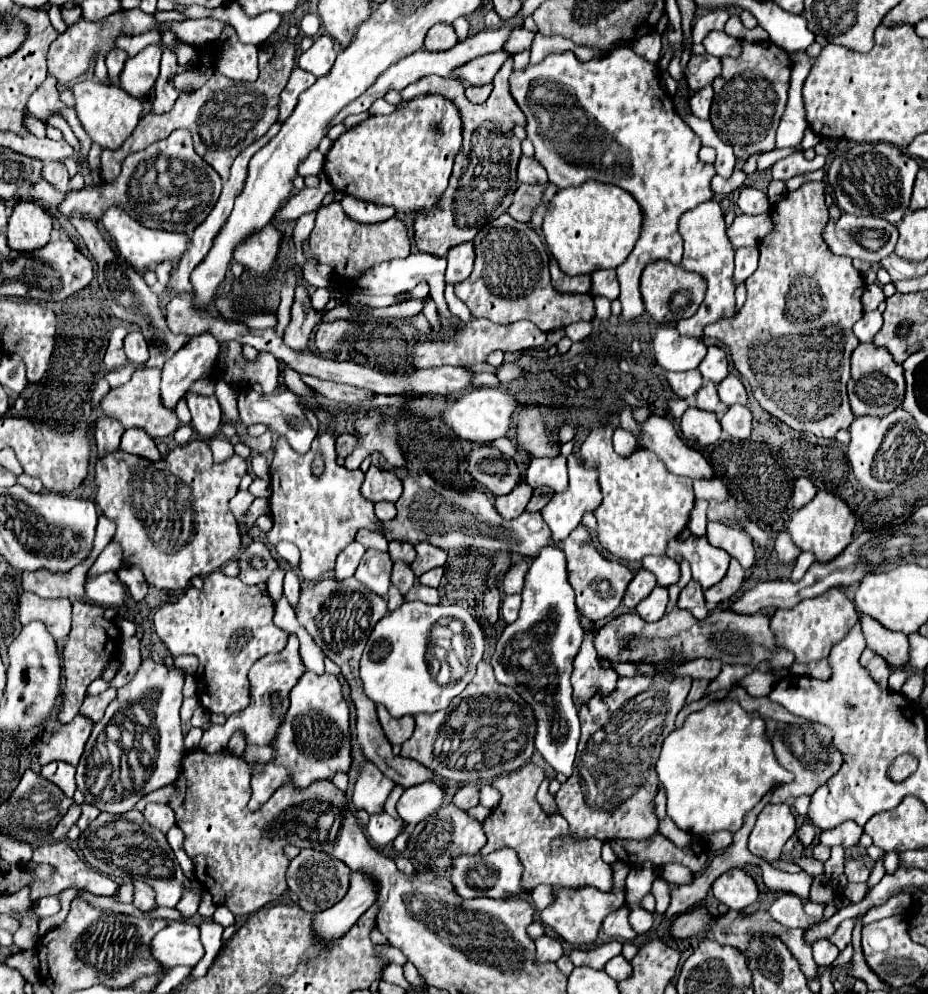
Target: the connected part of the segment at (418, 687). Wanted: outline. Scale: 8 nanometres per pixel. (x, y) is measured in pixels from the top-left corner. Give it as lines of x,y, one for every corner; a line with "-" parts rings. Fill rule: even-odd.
404,601
396,611
382,617
370,633
364,655
360,659
360,677
364,681
364,691
374,703
382,703
392,717
416,715
416,713
434,713
446,709
452,697
464,691
470,679
476,673
476,665
484,655
484,633
478,625
478,619
470,615
460,605
426,605
420,601
-
440,617
456,618
464,623
473,648
468,670
453,684
439,685
431,676
426,663
426,644
432,626

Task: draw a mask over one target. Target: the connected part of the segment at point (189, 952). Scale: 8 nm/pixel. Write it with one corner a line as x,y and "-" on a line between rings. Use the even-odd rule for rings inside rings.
170,923
154,937
152,953
164,967
194,967
204,957
198,927
190,923

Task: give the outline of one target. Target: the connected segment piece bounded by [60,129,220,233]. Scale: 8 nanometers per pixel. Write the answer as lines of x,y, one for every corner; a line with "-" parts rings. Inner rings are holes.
176,129
164,141
156,141
148,149
128,155
122,163
122,173
114,183
102,183
96,189
70,193
60,205
60,211
64,215
92,215
104,213
110,207
120,207
148,229
192,233
210,215
218,197
220,175
196,155
190,131

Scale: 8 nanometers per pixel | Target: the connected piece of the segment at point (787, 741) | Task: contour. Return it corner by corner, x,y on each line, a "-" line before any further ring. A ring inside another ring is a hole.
734,685
728,691
726,699
738,699
738,703
742,705
742,709
746,709
750,713
758,711
758,715
766,723
766,737
772,741
776,759
780,761
782,767
786,767
788,771
794,773
794,781
792,783
782,783
782,785
770,789
764,795
764,803
768,803
768,801
790,803
790,801
794,801
800,795
814,795
814,791
818,789
818,785
824,785
840,769
840,765
842,765
842,753
838,753
838,749
834,747
832,733
824,725
810,723
810,721
806,721
802,717
792,715
782,705
772,703
768,697
752,697
740,685
-
804,749
806,749
806,755
804,755

